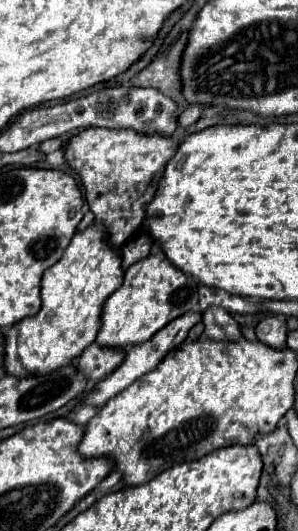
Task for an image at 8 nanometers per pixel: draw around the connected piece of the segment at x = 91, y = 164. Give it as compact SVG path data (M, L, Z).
M88 127L72 135L64 145L66 163L80 175L88 207L96 215L96 223L104 227L106 239L116 251L120 251L126 239L142 225L144 205L152 201L158 185L156 177L164 173L164 167L176 153L176 147L178 141L174 137L102 127Z

